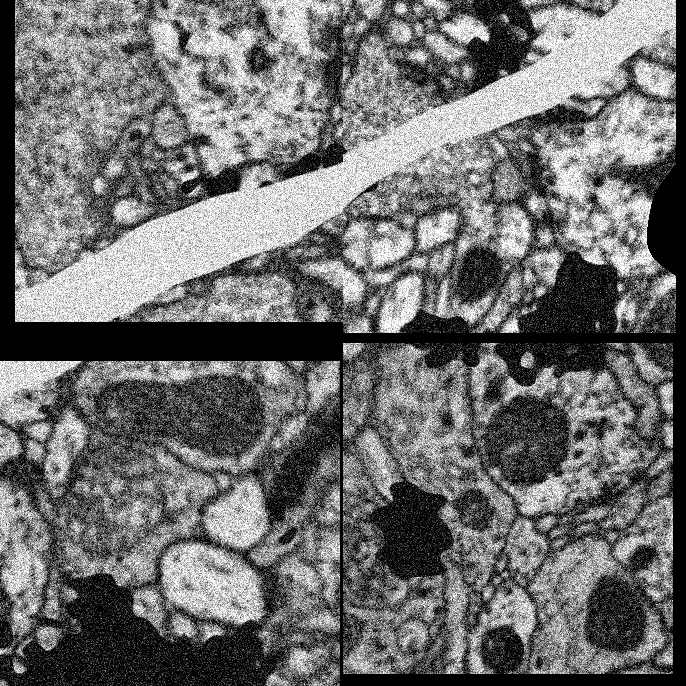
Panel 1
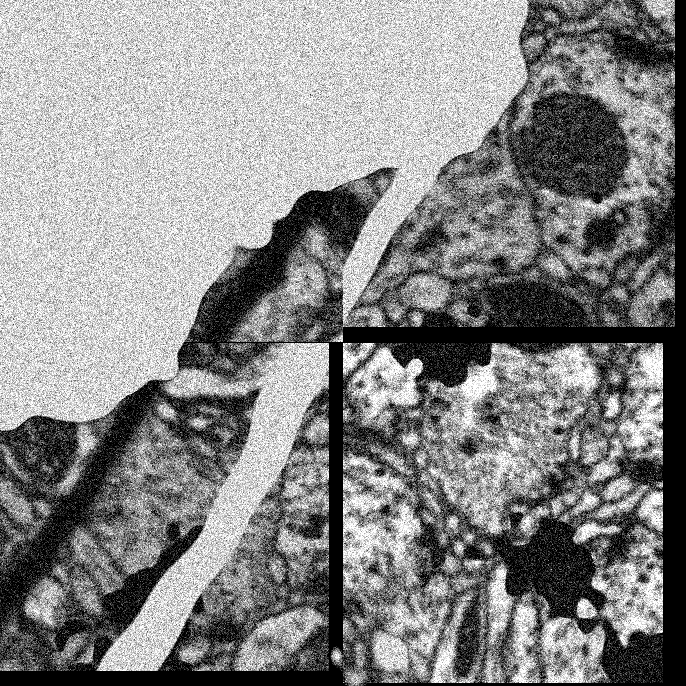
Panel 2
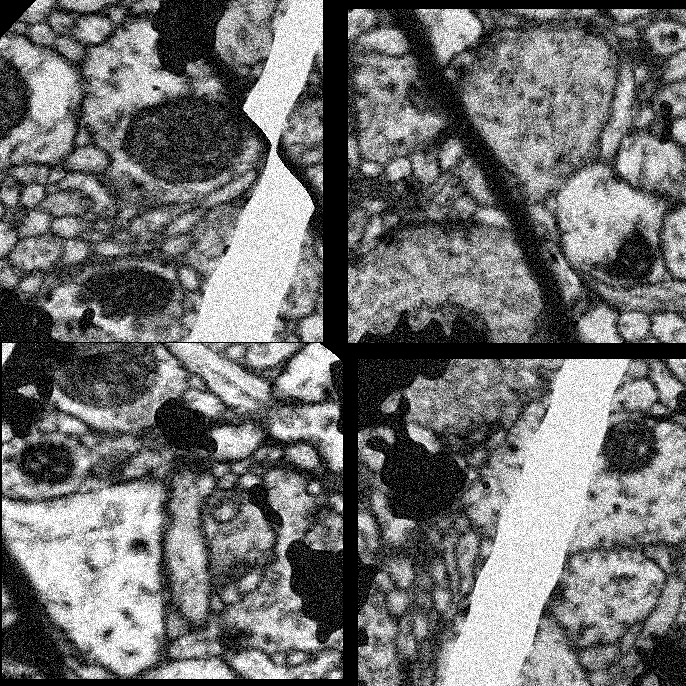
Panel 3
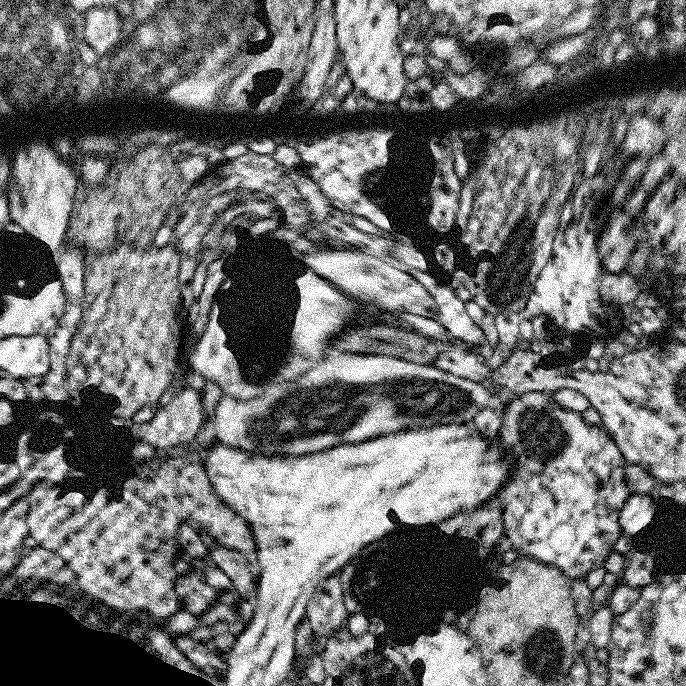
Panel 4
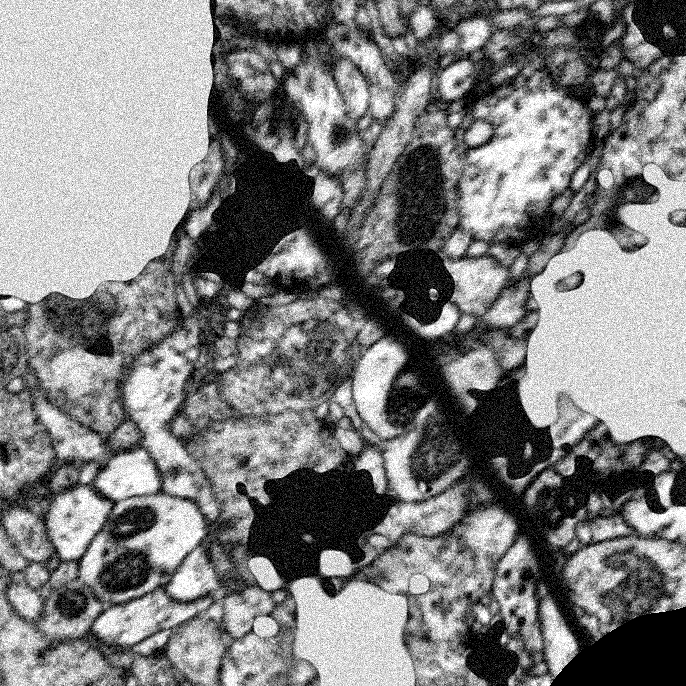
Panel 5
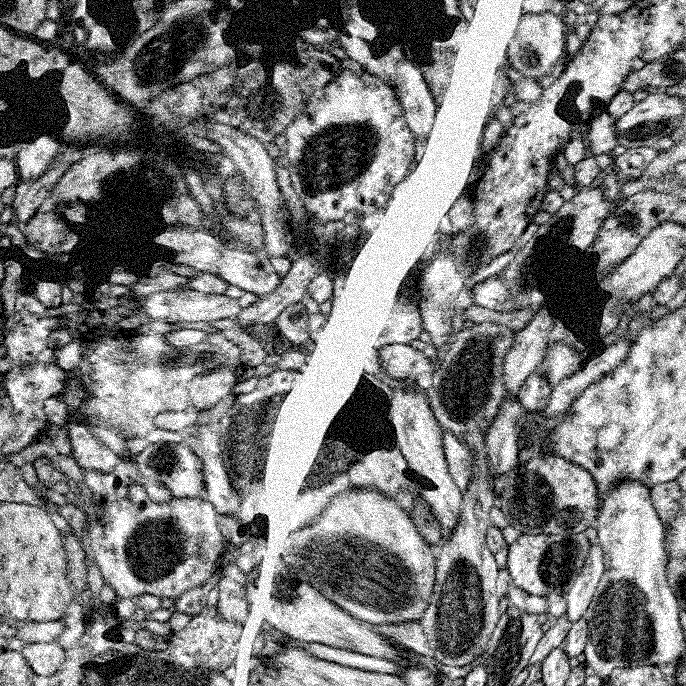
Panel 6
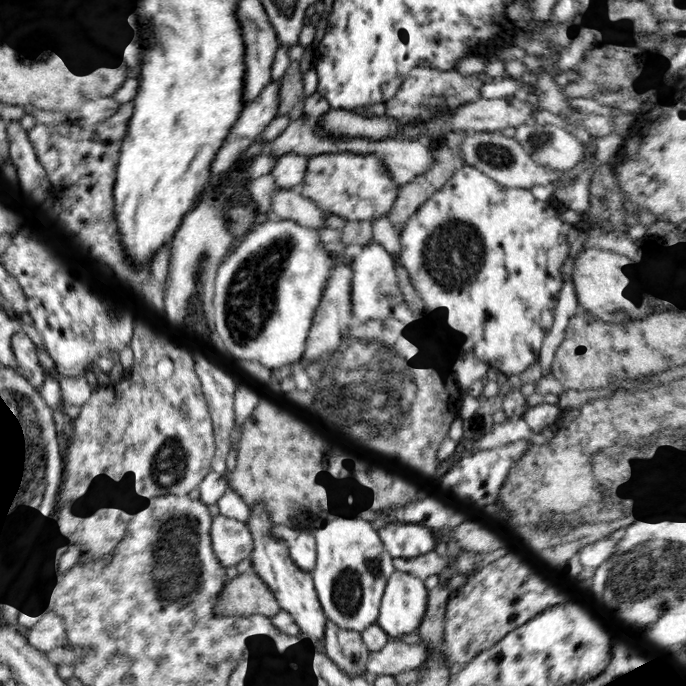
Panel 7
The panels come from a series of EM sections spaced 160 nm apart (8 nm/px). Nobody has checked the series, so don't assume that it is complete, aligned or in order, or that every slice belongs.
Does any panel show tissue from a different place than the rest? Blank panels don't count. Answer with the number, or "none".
6

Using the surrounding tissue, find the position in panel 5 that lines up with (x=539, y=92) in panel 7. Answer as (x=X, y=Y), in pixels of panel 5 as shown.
(x=401, y=78)

